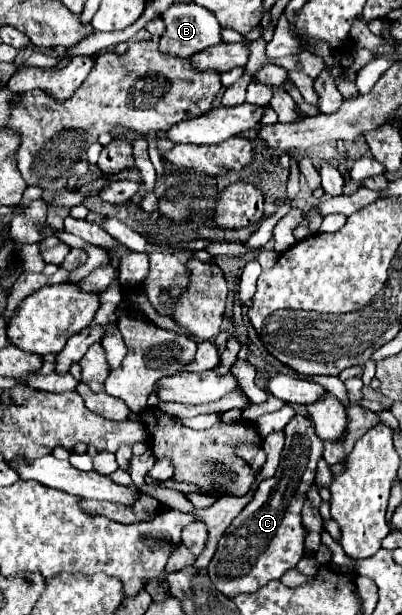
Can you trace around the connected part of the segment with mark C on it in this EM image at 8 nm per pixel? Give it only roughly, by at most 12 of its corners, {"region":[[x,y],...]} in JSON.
{"region":[[284,428],[276,474],[232,520],[206,574],[228,598],[304,556],[302,502],[322,440]]}

